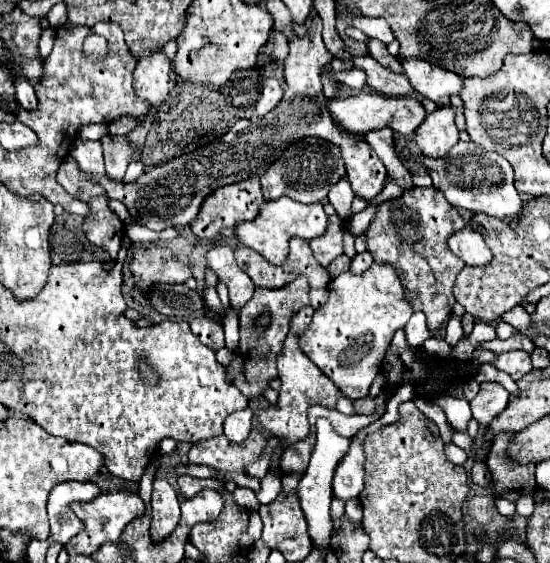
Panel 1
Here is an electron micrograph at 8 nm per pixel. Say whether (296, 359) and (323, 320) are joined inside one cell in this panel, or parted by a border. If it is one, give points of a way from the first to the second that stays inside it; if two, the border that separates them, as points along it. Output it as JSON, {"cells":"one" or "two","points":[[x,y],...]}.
{"cells":"two","points":[[315,309],[308,329],[300,336],[299,345],[302,352],[342,391],[343,397]]}

